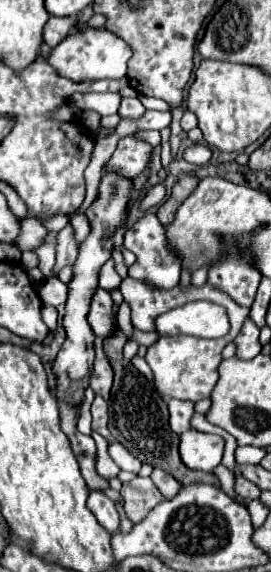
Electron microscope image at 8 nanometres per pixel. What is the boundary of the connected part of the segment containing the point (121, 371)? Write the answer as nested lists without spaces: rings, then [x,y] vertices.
[[[118,330],[118,336],[112,336],[110,340],[104,340],[104,350],[110,358],[110,364],[114,368],[114,386],[112,386],[112,394],[110,394],[110,402],[108,402],[108,428],[112,432],[112,436],[128,448],[128,452],[132,452],[142,464],[150,464],[150,466],[162,466],[162,470],[170,472],[178,482],[182,484],[192,484],[192,482],[216,482],[216,478],[212,474],[206,472],[196,472],[190,470],[178,454],[178,444],[180,444],[180,436],[176,432],[172,432],[170,422],[168,422],[168,404],[166,400],[156,392],[154,384],[142,376],[122,354],[126,344],[126,336],[122,334],[122,330]]]

